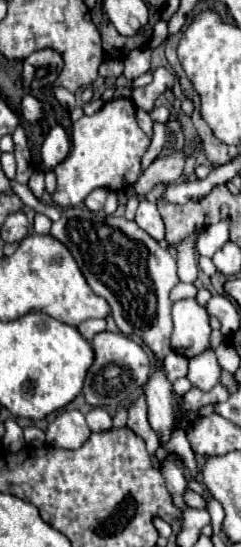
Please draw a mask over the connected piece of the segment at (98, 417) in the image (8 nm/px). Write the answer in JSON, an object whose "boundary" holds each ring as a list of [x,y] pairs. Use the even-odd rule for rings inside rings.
{"boundary":[[[93,408],[85,418],[87,418],[91,432],[107,432],[107,430],[113,428],[111,416],[103,408]]]}

